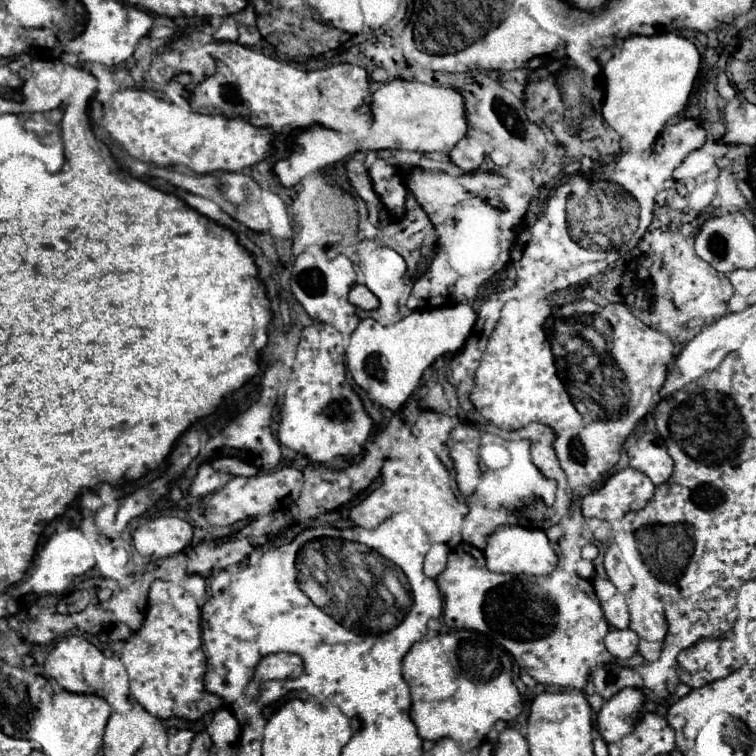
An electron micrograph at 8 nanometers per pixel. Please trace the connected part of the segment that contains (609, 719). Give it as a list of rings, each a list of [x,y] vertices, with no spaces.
[[[625,688],[609,698],[597,712],[597,728],[605,742],[619,742],[633,730],[635,720],[643,712],[643,692]]]

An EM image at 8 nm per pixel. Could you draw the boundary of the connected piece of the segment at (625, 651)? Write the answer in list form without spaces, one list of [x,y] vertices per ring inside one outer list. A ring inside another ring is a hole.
[[[611,628],[605,636],[605,646],[607,650],[615,656],[615,658],[621,658],[621,660],[627,660],[631,658],[635,652],[637,652],[637,644],[639,644],[639,636],[631,630],[631,628],[625,628],[625,630],[617,630],[617,628]]]

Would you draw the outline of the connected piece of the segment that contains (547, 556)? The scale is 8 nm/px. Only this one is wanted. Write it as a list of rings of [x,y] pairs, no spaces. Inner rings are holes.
[[[501,526],[493,534],[489,534],[485,546],[485,560],[491,572],[511,572],[511,574],[531,574],[531,576],[549,574],[559,562],[543,530],[521,528],[521,526]]]

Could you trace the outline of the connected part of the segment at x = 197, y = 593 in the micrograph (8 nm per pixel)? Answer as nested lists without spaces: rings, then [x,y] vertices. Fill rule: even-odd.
[[[191,574],[191,576],[187,576],[185,582],[187,582],[189,592],[191,592],[195,598],[203,598],[203,596],[205,596],[205,580],[203,580],[201,576]]]

